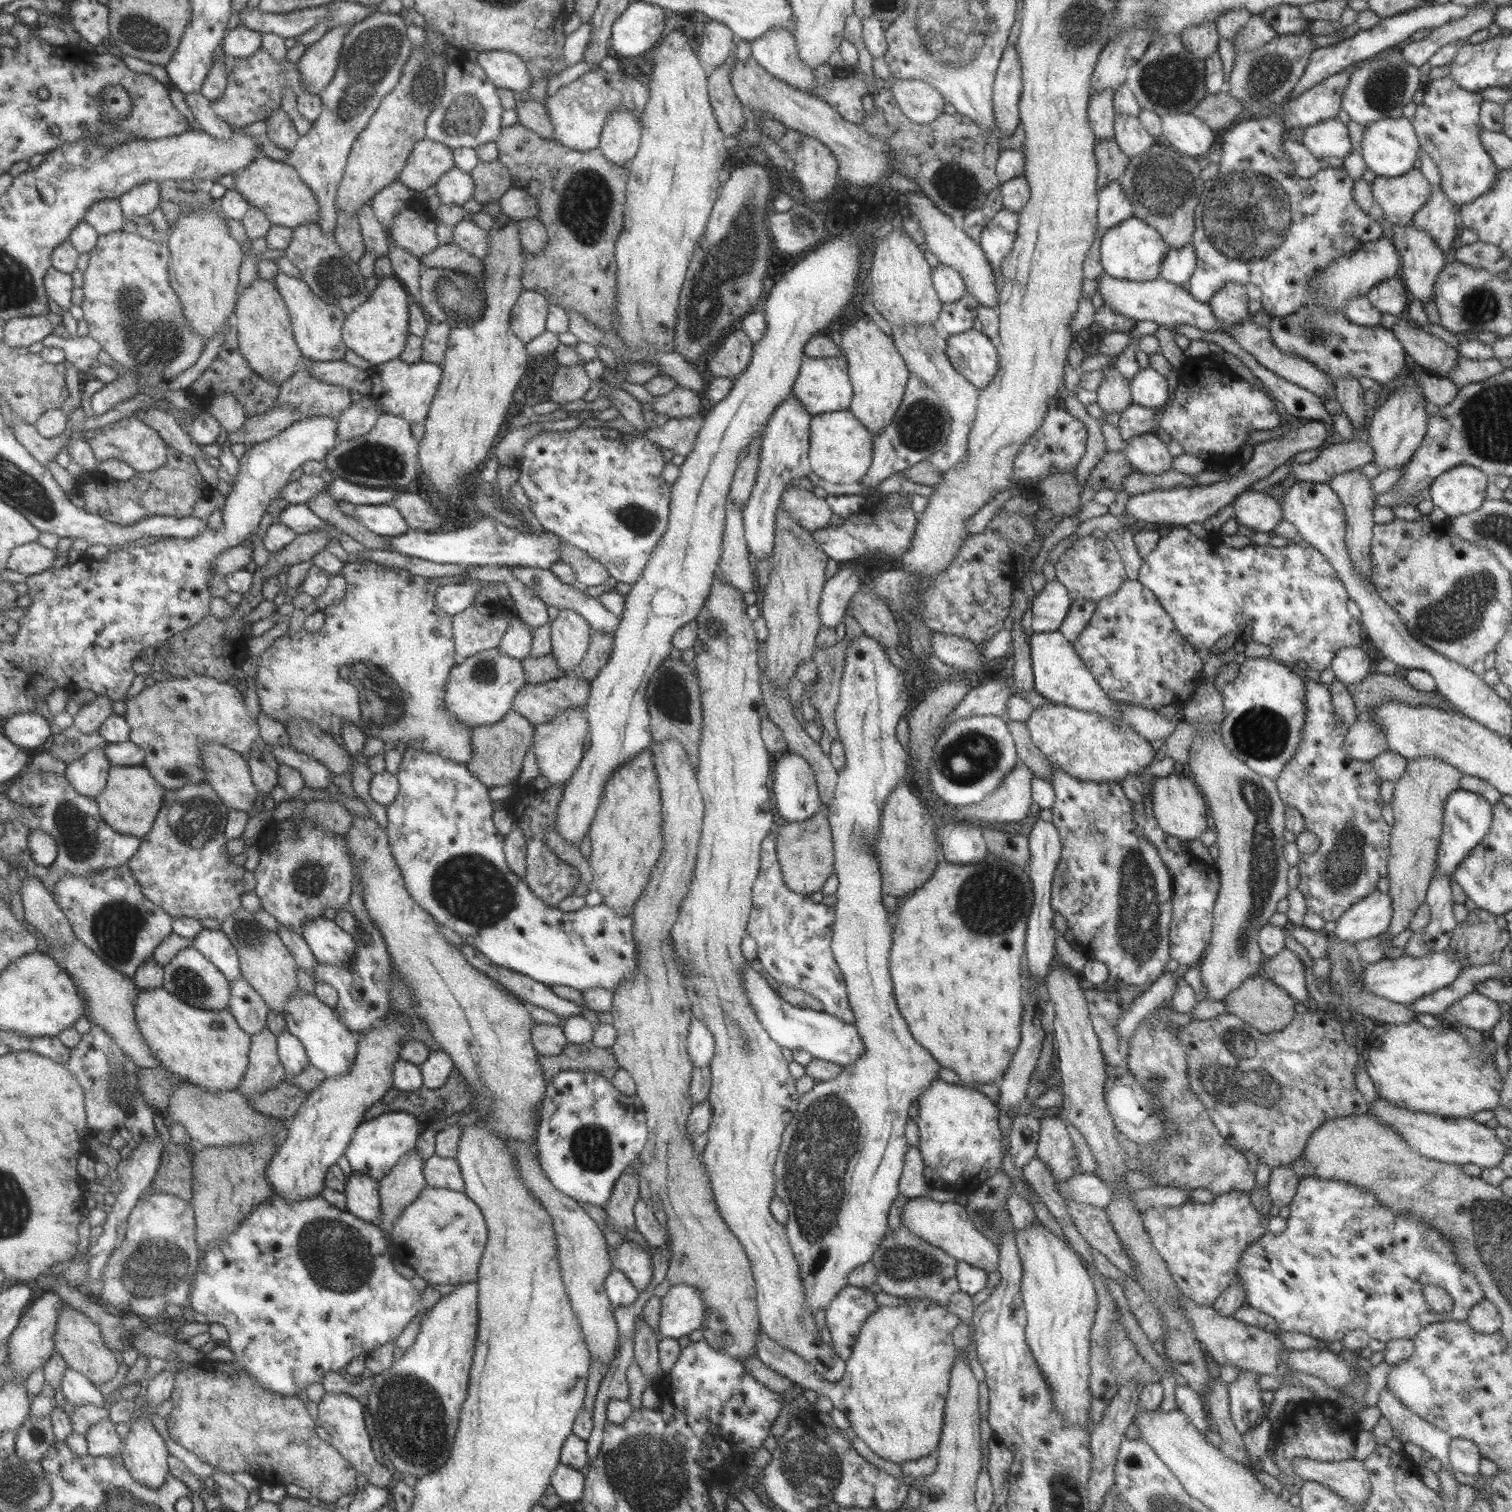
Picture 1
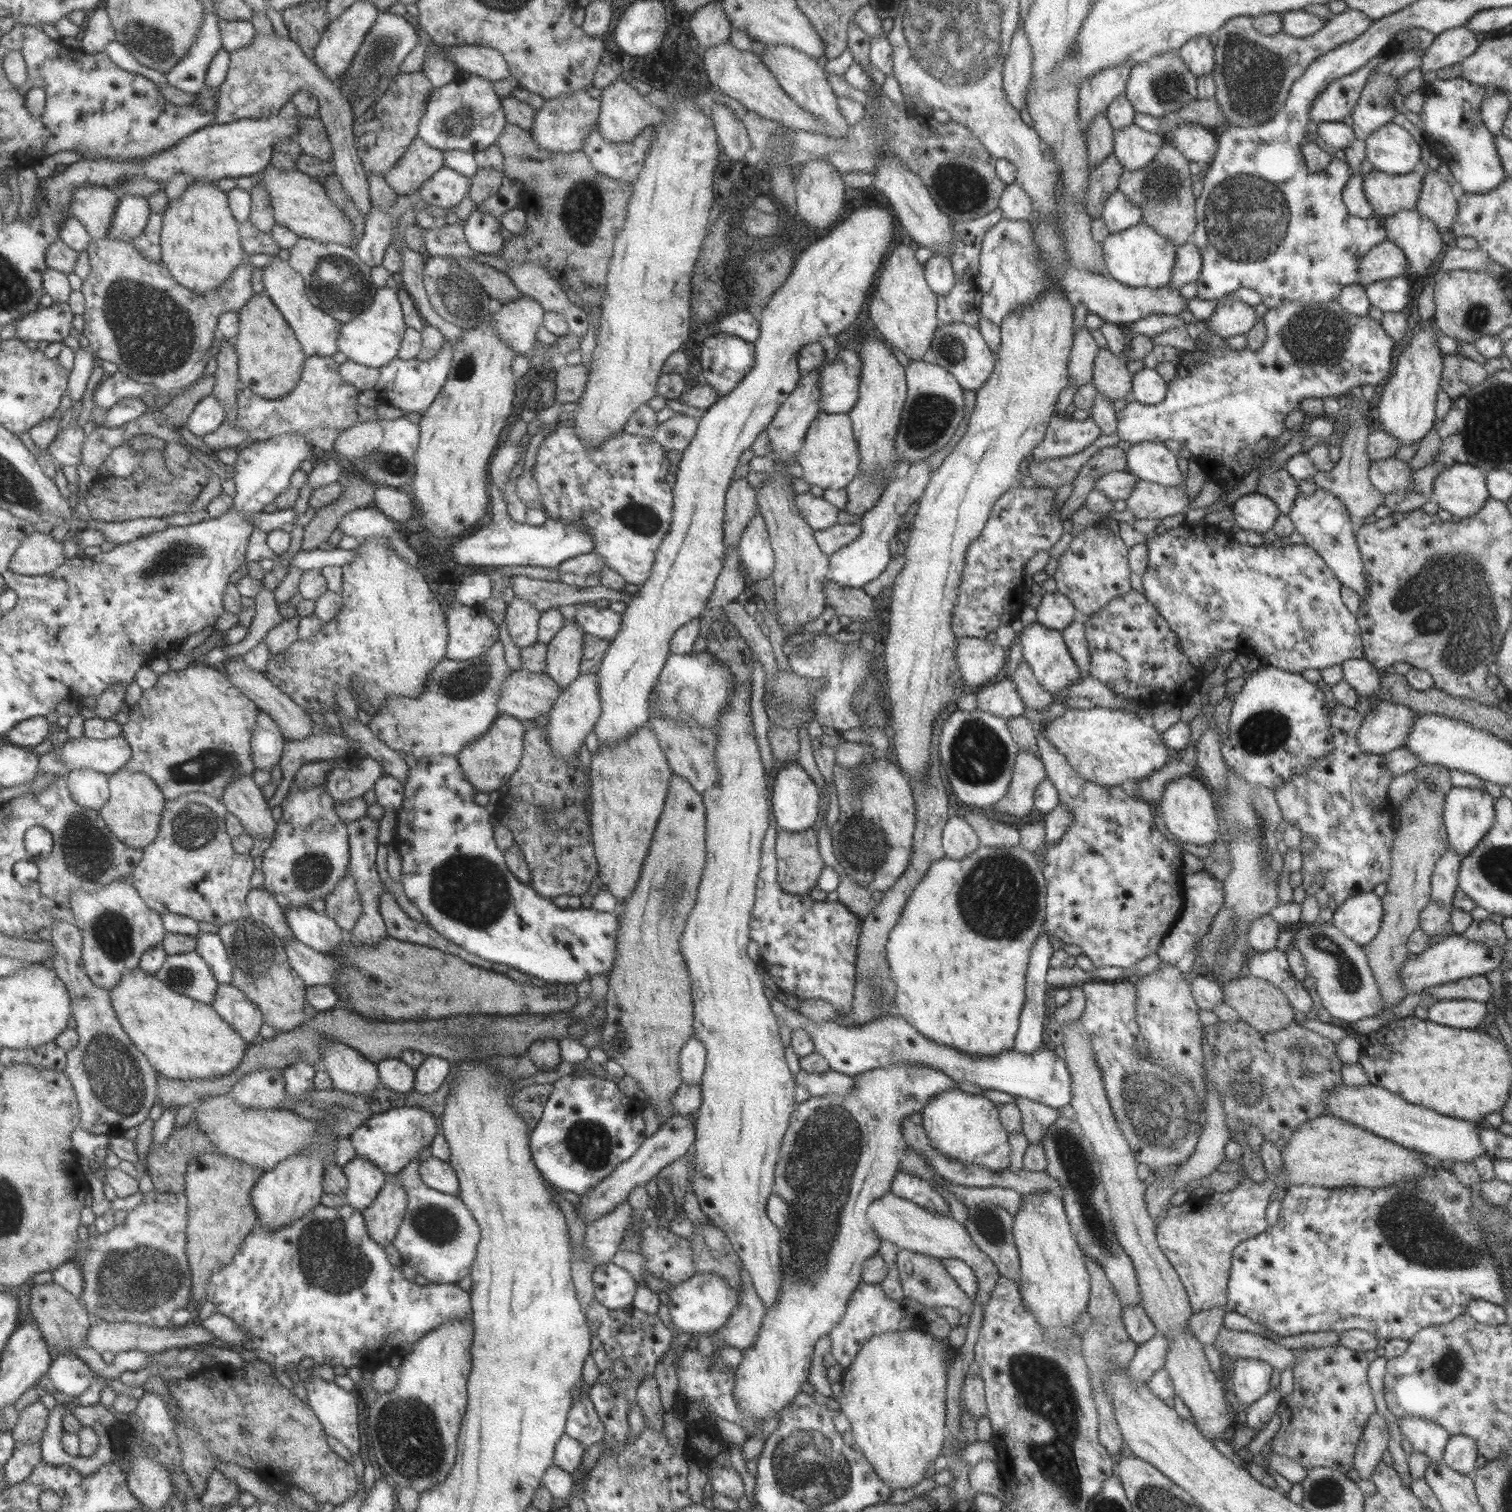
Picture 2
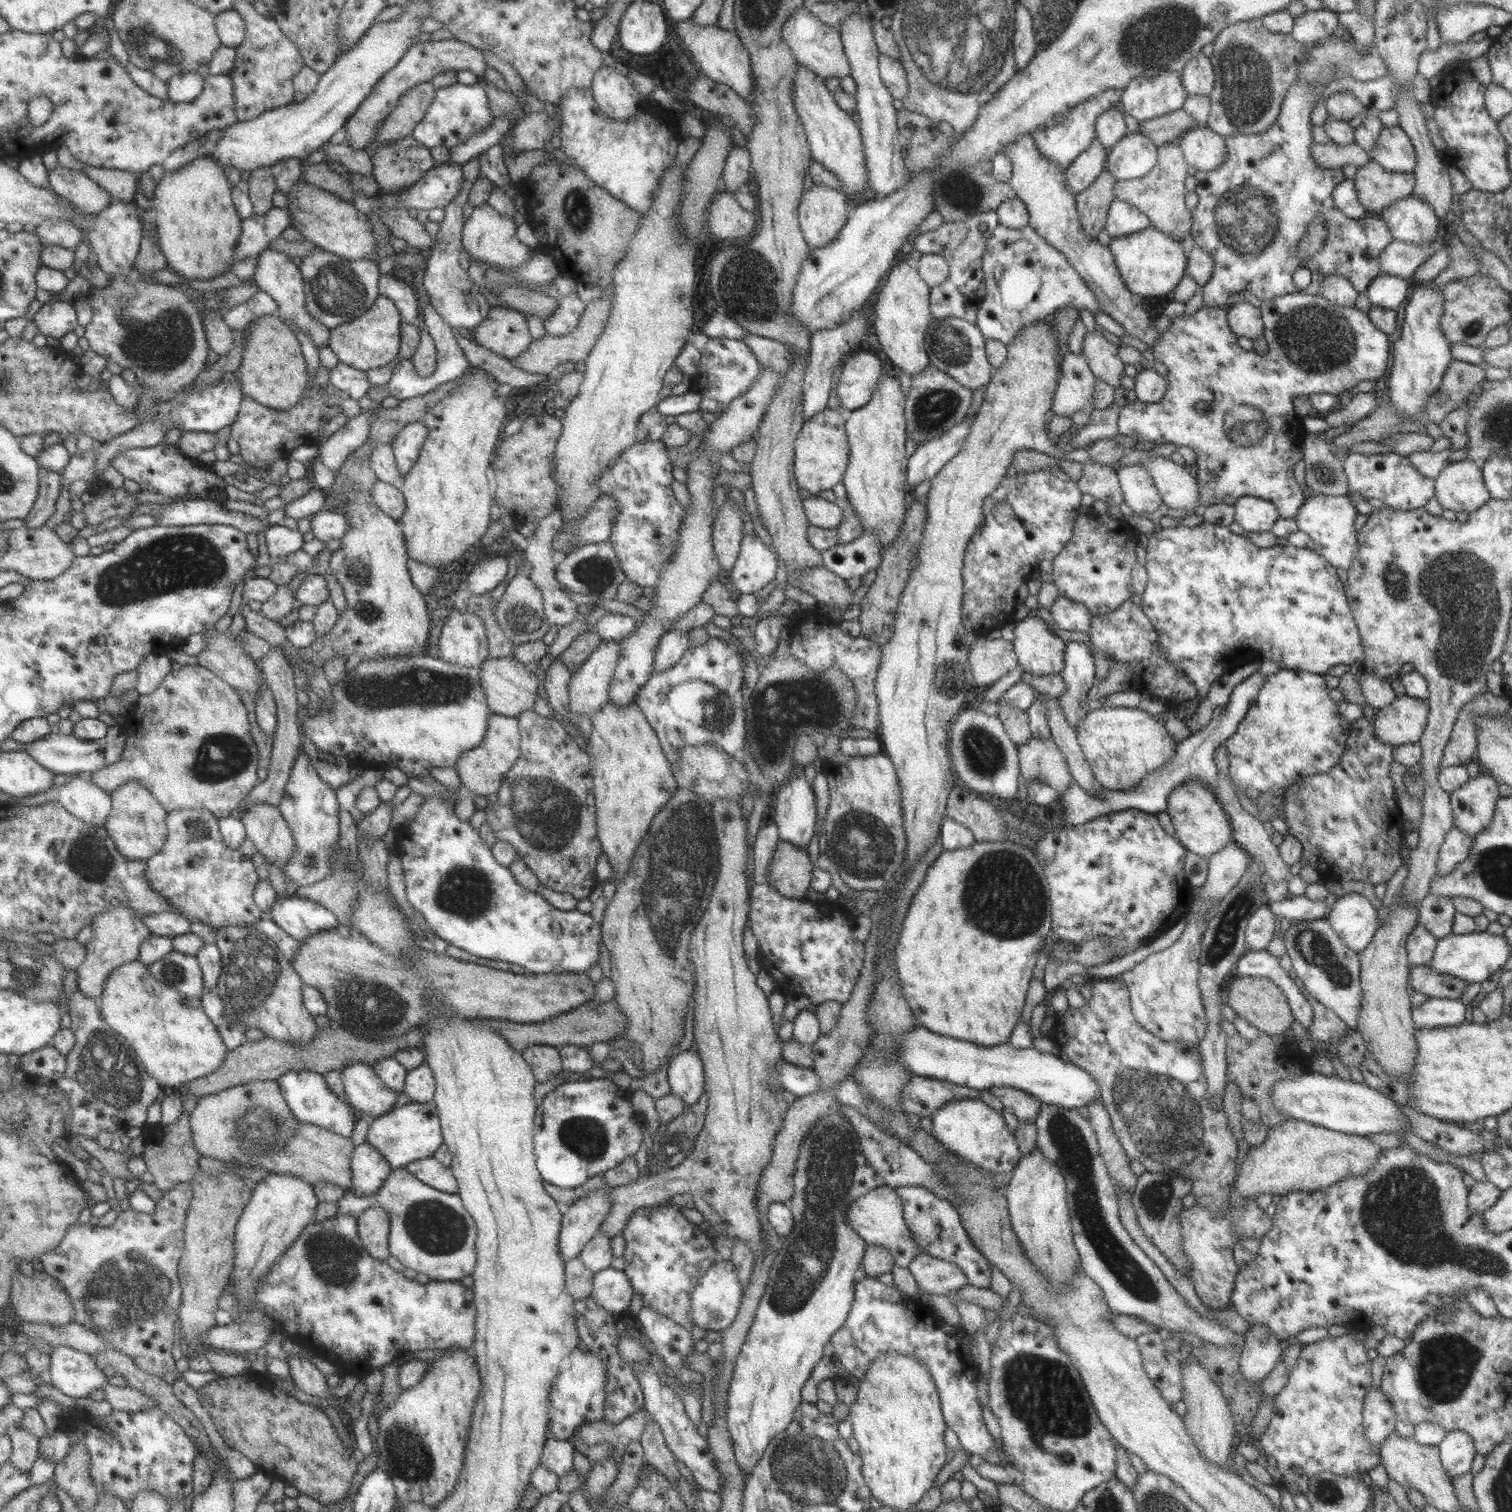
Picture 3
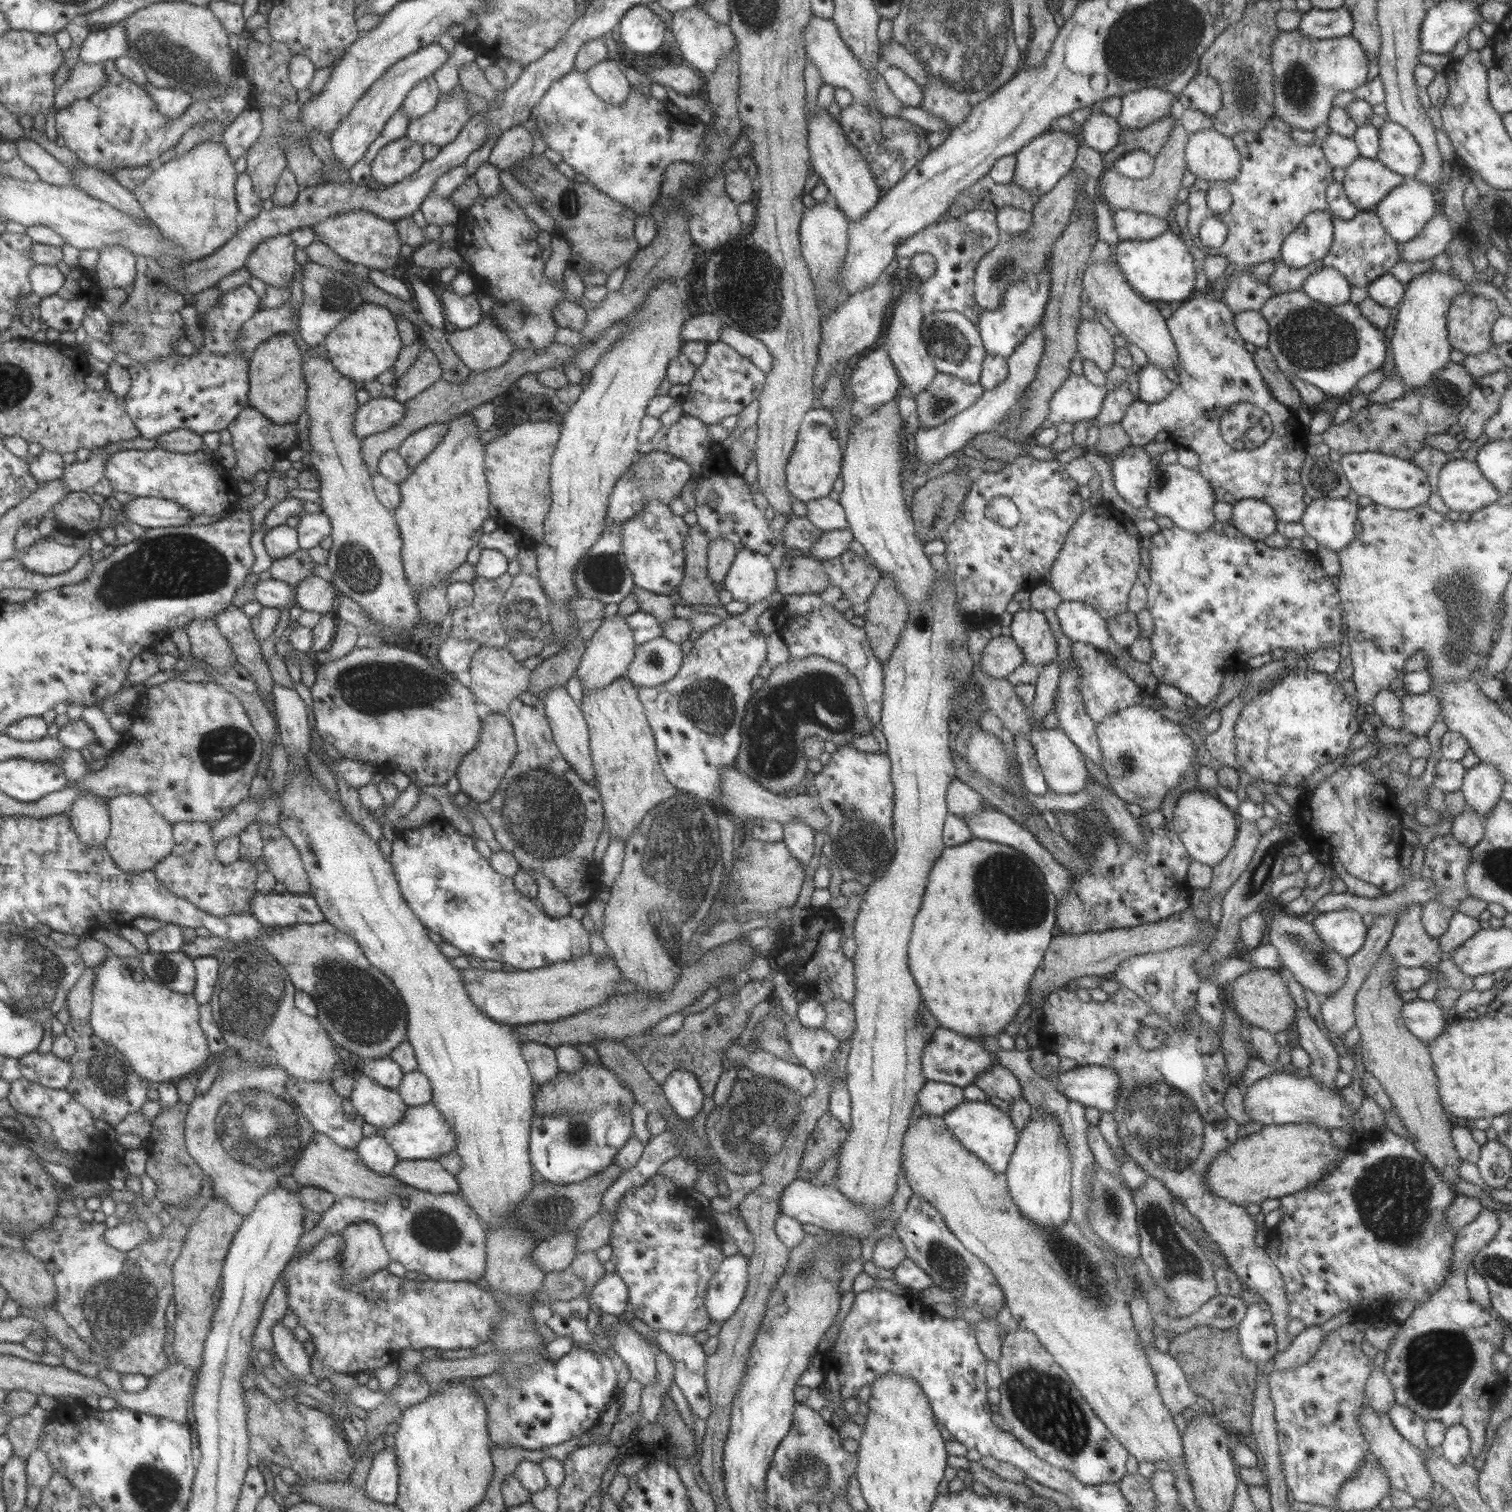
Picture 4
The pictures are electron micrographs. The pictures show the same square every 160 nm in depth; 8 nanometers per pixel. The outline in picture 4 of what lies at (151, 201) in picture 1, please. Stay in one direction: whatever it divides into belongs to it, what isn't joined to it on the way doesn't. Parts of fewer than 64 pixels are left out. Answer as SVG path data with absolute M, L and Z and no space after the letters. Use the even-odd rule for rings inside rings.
M114 244L100 250L96 271L99 286L103 291L134 285L137 281L137 257L122 244Z

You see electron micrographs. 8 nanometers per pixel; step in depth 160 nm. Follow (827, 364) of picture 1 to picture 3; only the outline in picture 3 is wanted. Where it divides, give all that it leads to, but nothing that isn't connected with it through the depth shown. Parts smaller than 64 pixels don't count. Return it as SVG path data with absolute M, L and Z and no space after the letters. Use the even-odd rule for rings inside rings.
M855 352L841 365L835 392L842 404L841 411L846 414L869 402L884 370L883 363L873 352Z

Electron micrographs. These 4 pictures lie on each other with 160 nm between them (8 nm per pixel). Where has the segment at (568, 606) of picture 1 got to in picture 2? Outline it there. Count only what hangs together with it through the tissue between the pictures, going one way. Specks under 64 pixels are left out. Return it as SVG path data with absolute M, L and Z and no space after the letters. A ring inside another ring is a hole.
M577 604L574 622L584 633L606 641L608 644L617 635L621 623L621 614L611 609L598 608L593 604Z

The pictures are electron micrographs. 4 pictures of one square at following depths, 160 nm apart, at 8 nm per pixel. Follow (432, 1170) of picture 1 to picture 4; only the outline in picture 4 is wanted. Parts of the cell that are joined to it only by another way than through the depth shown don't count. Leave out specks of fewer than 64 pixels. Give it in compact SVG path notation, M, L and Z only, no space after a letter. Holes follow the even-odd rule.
M398 1160L391 1174L405 1185L431 1194L457 1193L459 1190L455 1176L441 1168L435 1160Z

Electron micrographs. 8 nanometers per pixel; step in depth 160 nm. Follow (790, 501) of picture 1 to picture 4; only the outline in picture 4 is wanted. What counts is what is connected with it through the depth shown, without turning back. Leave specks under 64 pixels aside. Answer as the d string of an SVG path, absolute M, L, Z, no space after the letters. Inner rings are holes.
M828 496L806 502L806 516L809 522L821 531L848 528L843 507Z

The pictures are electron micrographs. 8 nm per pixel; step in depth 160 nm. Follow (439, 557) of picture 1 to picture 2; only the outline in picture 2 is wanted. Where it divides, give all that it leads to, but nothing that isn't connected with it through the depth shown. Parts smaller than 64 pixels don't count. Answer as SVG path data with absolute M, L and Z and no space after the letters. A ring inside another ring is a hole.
M489 482L488 493L492 504L490 523L474 534L451 539L451 554L458 564L477 570L483 566L542 566L554 568L569 557L594 550L593 539L581 526L546 517L542 525L531 526L513 521L505 511L505 500L499 489Z

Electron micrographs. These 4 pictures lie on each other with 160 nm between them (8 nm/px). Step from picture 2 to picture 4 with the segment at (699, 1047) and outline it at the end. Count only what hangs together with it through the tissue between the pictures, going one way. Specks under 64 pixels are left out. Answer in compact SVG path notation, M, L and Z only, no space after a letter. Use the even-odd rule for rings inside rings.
M675 1068L661 1082L661 1088L673 1113L683 1120L692 1120L702 1109L704 1096L692 1072Z

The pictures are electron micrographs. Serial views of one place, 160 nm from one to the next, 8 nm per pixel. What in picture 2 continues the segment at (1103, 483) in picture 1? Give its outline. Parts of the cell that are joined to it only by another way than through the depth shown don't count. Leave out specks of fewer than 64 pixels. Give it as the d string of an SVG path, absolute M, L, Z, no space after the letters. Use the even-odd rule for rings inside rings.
M1103 447L1094 452L1077 471L1072 480L1073 490L1060 507L1058 515L1064 523L1084 504L1087 493L1094 488L1094 482L1106 472L1123 471L1126 468L1126 452L1120 447Z

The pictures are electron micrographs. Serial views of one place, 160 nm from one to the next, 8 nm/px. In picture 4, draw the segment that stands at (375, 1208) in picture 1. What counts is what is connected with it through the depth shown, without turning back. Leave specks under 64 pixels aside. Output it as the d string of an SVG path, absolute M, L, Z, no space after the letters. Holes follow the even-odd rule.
M376 1133L361 1139L355 1151L365 1168L381 1176L391 1174L398 1162L395 1152L389 1148L389 1143L381 1138L381 1134Z

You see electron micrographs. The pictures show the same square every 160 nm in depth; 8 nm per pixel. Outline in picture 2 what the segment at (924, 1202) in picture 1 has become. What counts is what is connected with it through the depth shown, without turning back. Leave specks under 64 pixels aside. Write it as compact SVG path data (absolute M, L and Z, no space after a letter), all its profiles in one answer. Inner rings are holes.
M889 1191L882 1197L872 1200L865 1208L863 1215L865 1216L865 1223L869 1225L869 1229L873 1229L875 1236L881 1242L883 1240L891 1242L898 1250L908 1250L939 1259L959 1259L968 1264L979 1285L973 1299L979 1302L981 1310L984 1311L990 1292L999 1277L998 1270L992 1260L984 1252L981 1252L980 1248L977 1248L965 1228L961 1228L950 1214L931 1212L927 1208L917 1206L909 1200L903 1200Z

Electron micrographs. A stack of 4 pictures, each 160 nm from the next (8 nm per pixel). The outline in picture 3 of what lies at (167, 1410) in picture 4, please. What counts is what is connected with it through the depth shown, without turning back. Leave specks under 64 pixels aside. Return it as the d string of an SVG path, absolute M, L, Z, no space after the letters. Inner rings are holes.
M107 1383L101 1390L103 1398L106 1398L112 1404L114 1410L124 1410L134 1413L157 1406L153 1397L139 1392L139 1390L133 1388L131 1385L116 1386Z

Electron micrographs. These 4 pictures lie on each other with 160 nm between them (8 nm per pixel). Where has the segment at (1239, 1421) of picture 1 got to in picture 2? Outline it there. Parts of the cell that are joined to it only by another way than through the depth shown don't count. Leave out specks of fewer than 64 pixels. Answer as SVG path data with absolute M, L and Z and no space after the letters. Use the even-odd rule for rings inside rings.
M1242 1358L1234 1361L1230 1372L1231 1392L1245 1408L1270 1389L1272 1368L1264 1360Z

